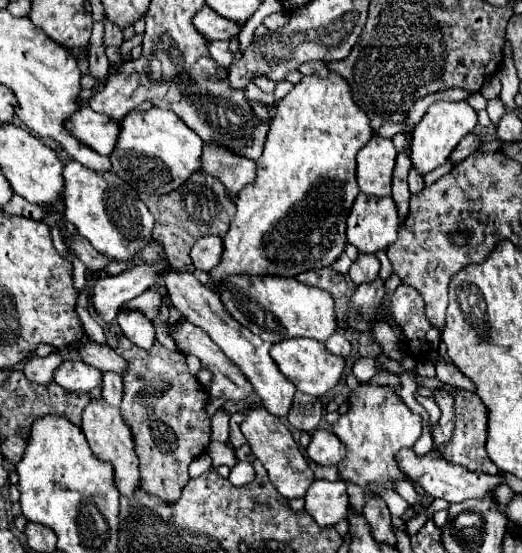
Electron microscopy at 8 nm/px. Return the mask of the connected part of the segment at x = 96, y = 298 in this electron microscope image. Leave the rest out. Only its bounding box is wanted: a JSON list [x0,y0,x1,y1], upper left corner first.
[91,262,161,322]

